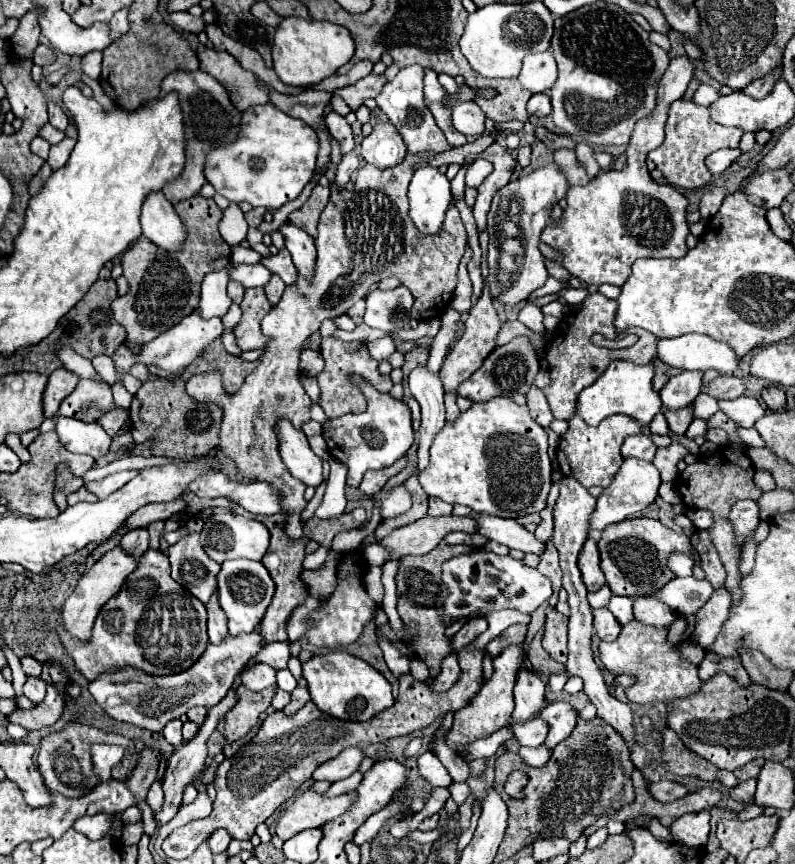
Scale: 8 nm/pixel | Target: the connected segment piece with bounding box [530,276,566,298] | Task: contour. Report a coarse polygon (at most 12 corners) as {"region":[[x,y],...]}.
{"region":[[550,276],[542,288],[534,290],[530,298],[560,292],[566,282]]}

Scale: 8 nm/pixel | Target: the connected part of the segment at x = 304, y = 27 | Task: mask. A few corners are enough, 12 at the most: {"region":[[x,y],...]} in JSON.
{"region":[[282,18],[272,58],[284,84],[310,86],[354,54],[346,28]]}

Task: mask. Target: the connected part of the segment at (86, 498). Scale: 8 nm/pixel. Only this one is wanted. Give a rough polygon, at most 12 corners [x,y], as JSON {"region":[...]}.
{"region":[[84,486],[68,494],[68,506],[78,502],[96,502]]}

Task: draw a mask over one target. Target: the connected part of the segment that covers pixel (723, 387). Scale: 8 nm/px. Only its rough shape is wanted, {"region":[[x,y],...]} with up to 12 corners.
{"region":[[718,376],[702,392],[716,400],[746,394],[738,376]]}

